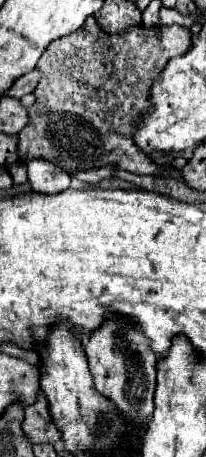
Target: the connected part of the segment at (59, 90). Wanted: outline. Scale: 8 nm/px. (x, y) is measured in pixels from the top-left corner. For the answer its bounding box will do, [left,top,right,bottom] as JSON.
[18,17,190,179]

